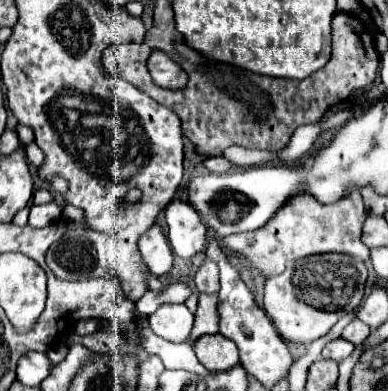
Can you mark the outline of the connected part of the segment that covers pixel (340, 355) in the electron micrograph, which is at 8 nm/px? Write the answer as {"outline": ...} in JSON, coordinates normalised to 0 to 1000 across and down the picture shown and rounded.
{"outline":[[[871,864],[871,870],[856,870],[856,875],[845,875],[845,880],[835,885],[830,910],[835,910],[835,916],[851,916],[851,921],[876,926],[876,921],[897,916],[907,900],[912,900],[912,880],[892,875],[887,864]]]}

